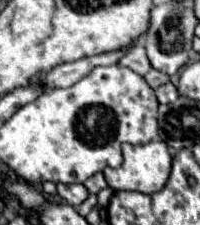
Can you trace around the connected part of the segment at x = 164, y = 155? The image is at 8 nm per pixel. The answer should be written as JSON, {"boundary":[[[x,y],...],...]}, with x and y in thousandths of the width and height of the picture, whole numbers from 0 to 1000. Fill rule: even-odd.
{"boundary":[[[765,622],[705,649],[615,640],[615,729],[595,747],[525,747],[525,800],[565,844],[685,844],[705,862],[765,862],[795,853],[855,764],[855,684],[805,622]]]}

